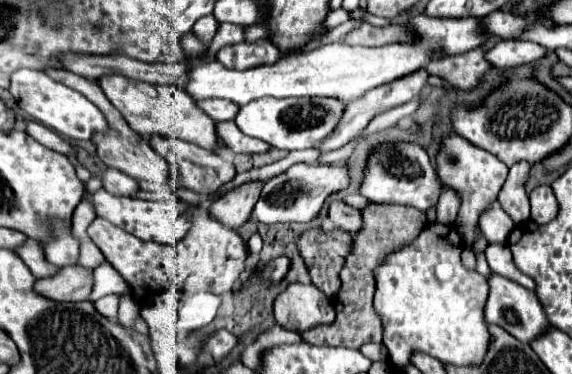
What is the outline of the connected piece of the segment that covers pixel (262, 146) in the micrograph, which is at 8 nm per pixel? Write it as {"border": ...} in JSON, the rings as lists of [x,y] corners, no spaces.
{"border":[[[231,120],[217,122],[215,130],[217,130],[217,136],[219,136],[219,142],[235,154],[239,154],[239,152],[243,152],[243,154],[261,154],[261,152],[269,150],[269,146],[265,142],[259,142],[257,138],[245,136],[235,126],[235,122],[231,122]]]}

